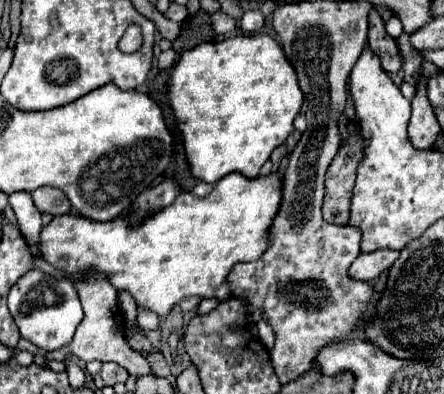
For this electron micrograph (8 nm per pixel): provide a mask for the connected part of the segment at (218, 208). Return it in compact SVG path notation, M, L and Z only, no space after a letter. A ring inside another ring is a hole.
M229 174L219 180L209 196L197 198L189 192L181 192L171 206L155 210L145 216L139 224L131 224L131 216L123 214L107 224L87 220L81 214L55 216L47 226L43 226L39 236L39 250L43 260L63 272L71 282L89 278L91 274L103 274L111 286L121 292L127 290L141 310L151 310L157 316L167 316L175 304L189 296L213 296L217 300L229 298L229 288L225 278L235 262L257 260L269 246L269 226L275 218L281 200L281 178L279 174L269 174L265 178L245 178L239 174Z

